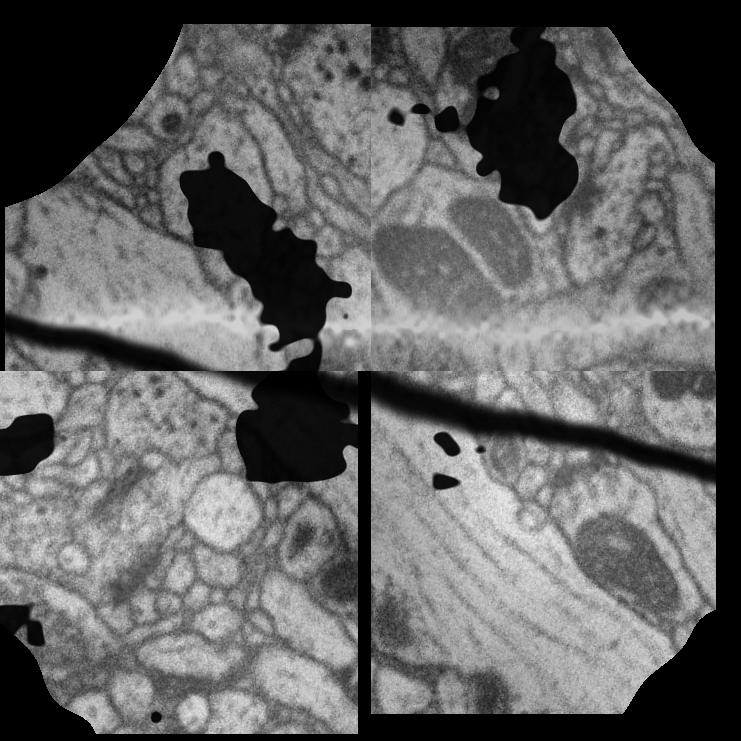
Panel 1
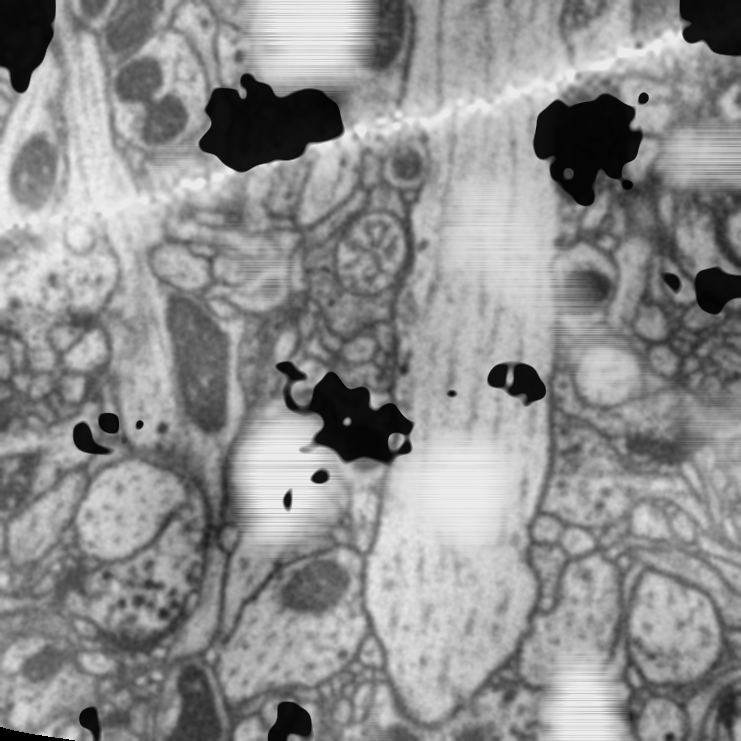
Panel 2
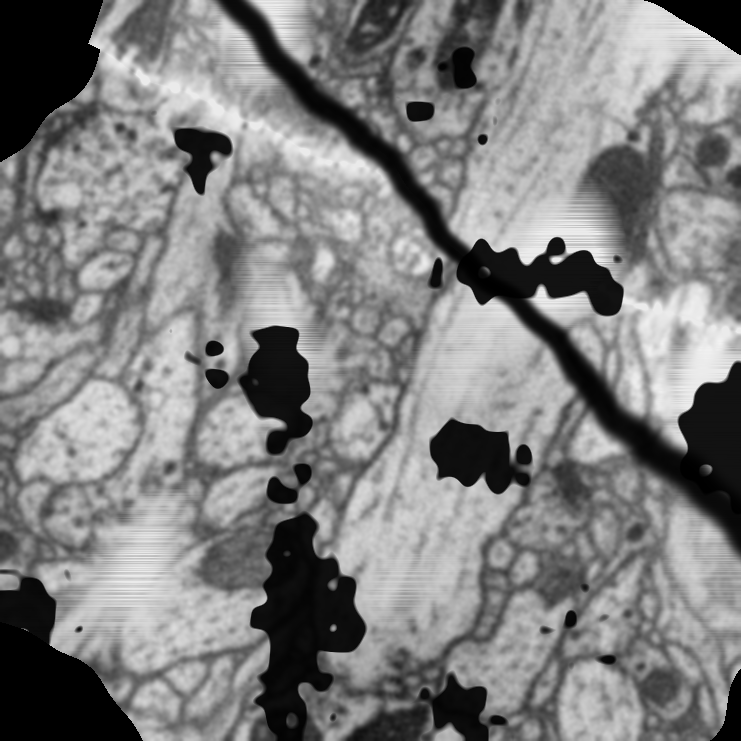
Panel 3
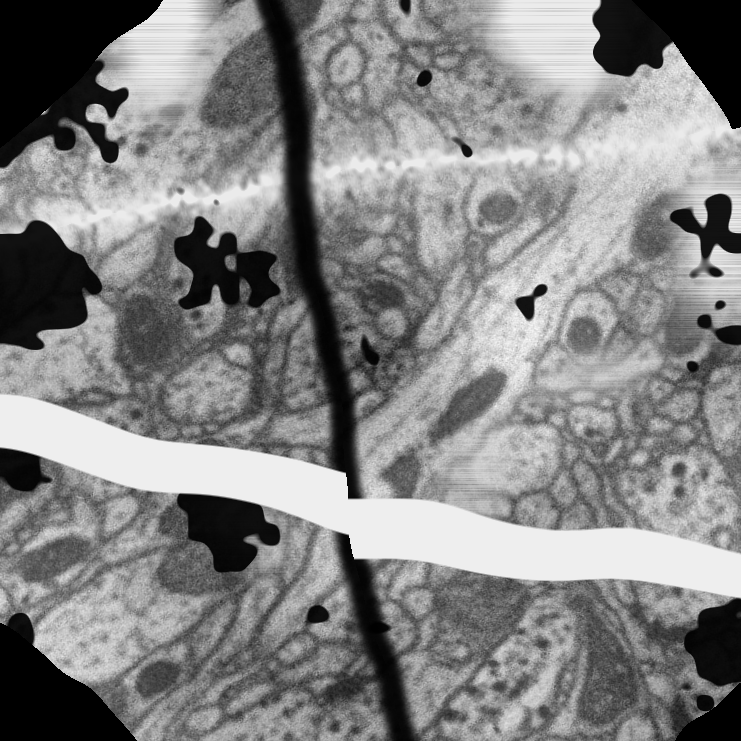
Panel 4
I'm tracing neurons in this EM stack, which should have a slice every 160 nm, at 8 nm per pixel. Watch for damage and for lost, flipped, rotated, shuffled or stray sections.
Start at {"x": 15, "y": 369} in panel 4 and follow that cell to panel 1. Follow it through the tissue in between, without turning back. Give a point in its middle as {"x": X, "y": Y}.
{"x": 387, "y": 138}

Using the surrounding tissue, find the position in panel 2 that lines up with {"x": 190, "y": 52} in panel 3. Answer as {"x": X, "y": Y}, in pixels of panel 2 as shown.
{"x": 91, "y": 150}

